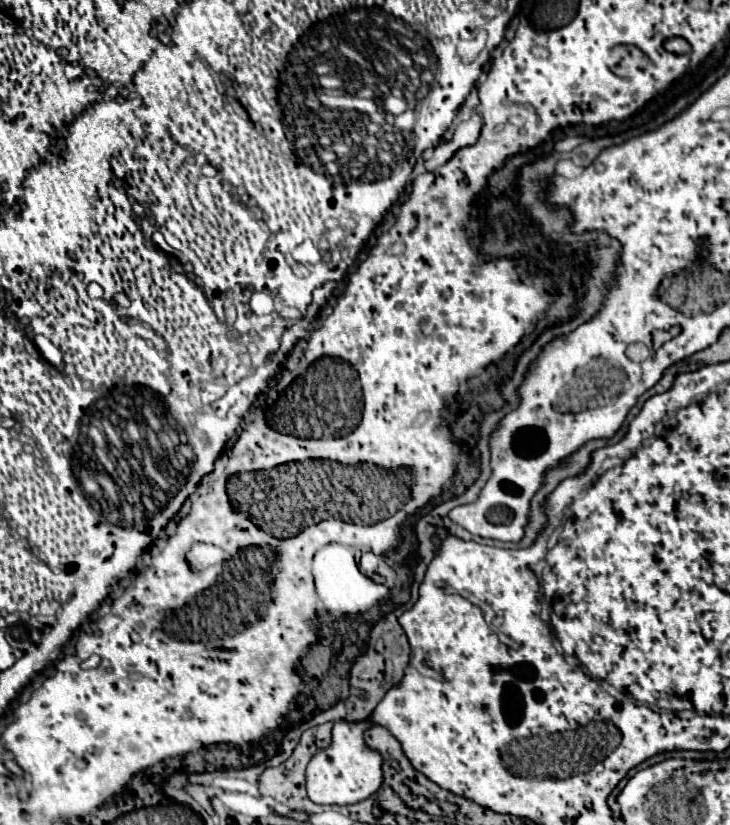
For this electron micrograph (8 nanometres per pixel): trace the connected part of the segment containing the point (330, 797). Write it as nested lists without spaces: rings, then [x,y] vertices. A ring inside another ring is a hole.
[[[336,722],[332,728],[332,742],[328,748],[322,748],[306,768],[306,790],[308,798],[316,804],[356,804],[370,798],[382,786],[382,762],[384,758],[380,752],[372,750],[364,742],[366,724],[352,724],[352,722]]]

